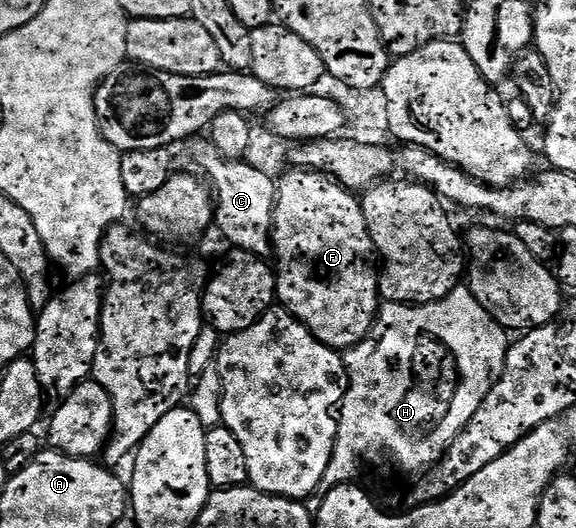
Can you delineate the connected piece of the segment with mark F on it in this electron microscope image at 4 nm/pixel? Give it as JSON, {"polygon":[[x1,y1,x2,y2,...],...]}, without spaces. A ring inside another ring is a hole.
{"polygon":[[289,169,282,179,276,180,277,204,273,214,273,249,272,254,277,255,275,262,275,274,277,276,277,298,276,302,286,311,290,311,295,318,302,323,320,343,325,343,334,349,348,349,357,343,362,343,373,328,373,322,377,320,379,310,379,267,375,262,375,252,371,233,367,229,367,221,363,217,360,198,354,192,341,186,336,179,322,175,320,171,307,171,304,169]]}

